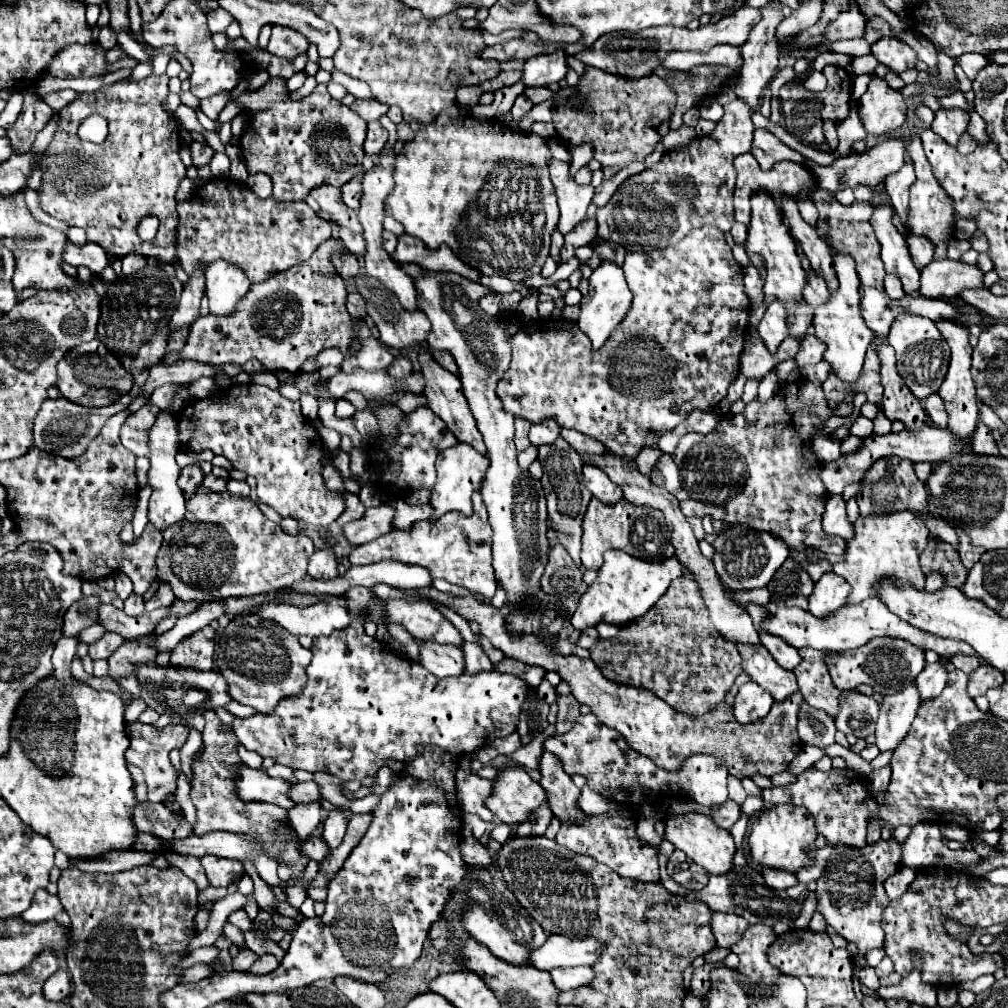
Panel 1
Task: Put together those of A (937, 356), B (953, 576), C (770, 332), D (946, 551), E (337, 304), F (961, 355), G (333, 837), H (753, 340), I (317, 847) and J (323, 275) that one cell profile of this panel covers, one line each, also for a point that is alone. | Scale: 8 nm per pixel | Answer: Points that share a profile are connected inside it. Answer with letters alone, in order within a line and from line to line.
A
B D
C
E J
F
G
H
I

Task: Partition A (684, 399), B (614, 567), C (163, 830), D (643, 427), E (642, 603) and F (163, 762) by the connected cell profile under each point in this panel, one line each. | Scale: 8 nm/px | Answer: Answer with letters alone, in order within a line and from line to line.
A D
B E
C
F

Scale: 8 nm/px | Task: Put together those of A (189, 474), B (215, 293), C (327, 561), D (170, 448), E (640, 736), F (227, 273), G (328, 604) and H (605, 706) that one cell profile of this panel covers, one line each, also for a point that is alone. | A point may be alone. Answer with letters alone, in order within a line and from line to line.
A
B F
C
D
E H
G

